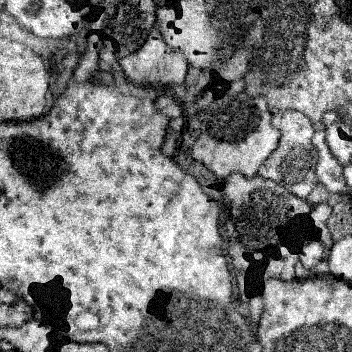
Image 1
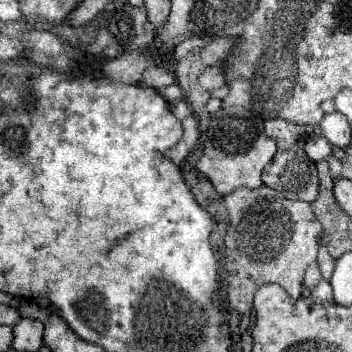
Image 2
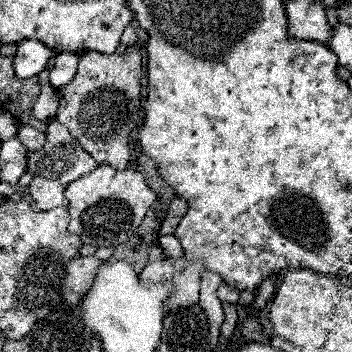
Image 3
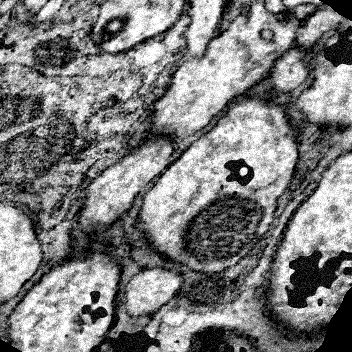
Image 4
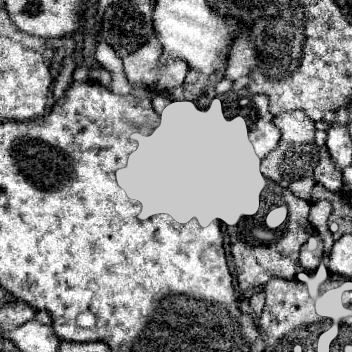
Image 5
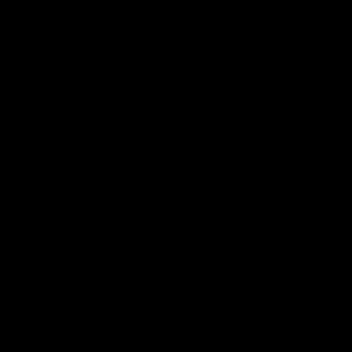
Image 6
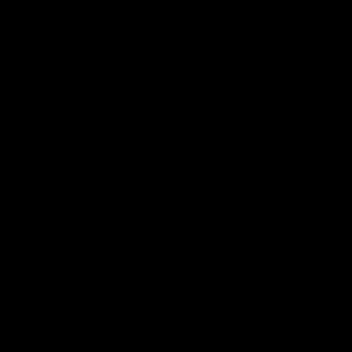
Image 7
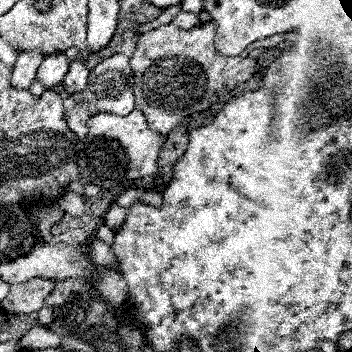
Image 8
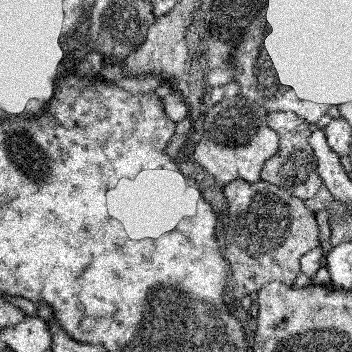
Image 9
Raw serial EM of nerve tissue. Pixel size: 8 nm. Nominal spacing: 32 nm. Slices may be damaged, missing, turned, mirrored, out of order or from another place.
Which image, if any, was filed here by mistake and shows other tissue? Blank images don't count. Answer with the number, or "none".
4

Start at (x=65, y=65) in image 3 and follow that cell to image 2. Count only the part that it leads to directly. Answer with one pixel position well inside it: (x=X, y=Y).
(x=312, y=275)

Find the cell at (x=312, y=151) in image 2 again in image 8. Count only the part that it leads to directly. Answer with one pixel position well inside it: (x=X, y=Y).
(x=74, y=81)

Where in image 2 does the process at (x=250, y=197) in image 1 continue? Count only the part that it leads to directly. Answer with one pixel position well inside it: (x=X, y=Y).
(x=271, y=239)

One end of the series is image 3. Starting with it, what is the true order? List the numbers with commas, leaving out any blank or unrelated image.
3, 5, 1, 9, 8, 2

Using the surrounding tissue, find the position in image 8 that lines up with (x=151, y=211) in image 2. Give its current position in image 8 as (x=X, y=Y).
(x=217, y=188)

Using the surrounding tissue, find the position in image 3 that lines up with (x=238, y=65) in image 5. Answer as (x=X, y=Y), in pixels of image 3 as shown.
(x=88, y=268)

